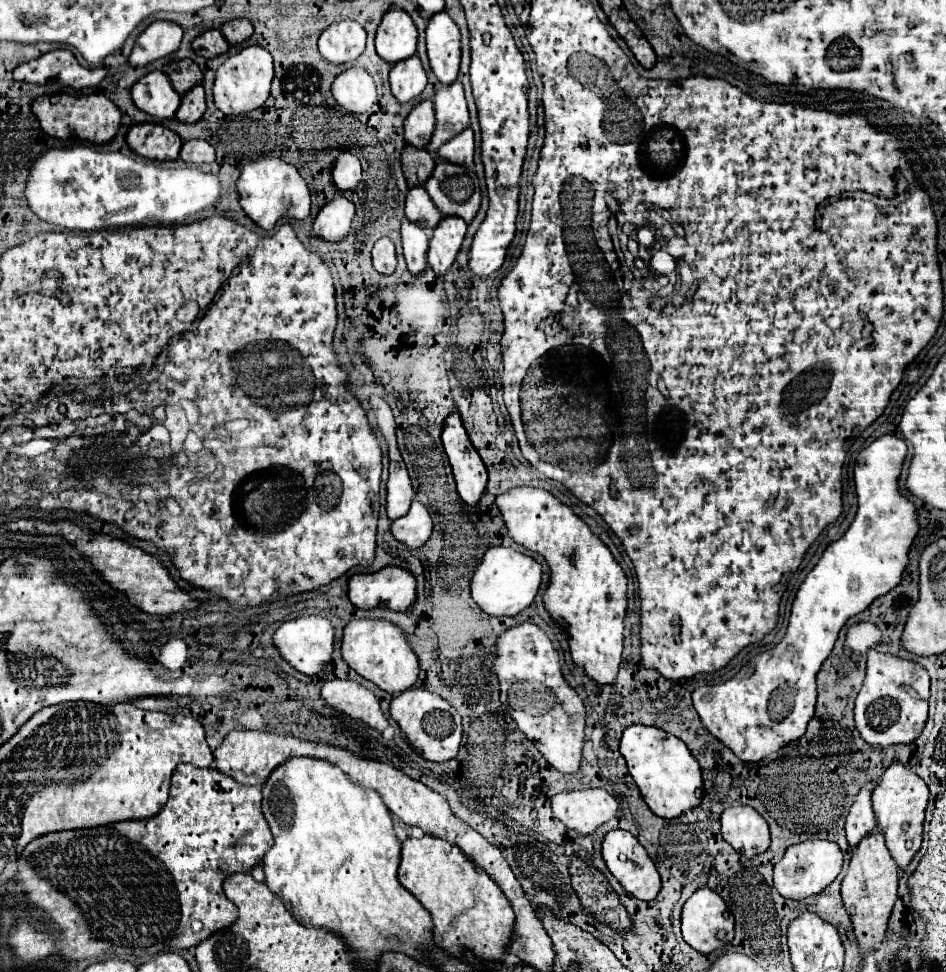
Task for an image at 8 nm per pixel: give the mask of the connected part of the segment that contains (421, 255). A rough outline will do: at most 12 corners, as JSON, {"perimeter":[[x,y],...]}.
{"perimeter":[[402,222],[402,248],[408,270],[426,268],[424,228]]}

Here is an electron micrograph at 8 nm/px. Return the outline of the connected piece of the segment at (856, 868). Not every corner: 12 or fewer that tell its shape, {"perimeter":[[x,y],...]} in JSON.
{"perimeter":[[874,830],[856,844],[842,900],[862,954],[880,948],[898,864]]}

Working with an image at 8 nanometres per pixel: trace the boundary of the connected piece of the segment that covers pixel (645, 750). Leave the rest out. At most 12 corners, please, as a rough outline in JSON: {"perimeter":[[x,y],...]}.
{"perimeter":[[634,724],[620,752],[648,808],[696,808],[702,770],[676,736]]}

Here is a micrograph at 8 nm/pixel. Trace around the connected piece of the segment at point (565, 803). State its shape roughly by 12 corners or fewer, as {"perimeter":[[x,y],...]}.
{"perimeter":[[606,788],[550,798],[552,812],[580,834],[594,832],[618,808]]}

